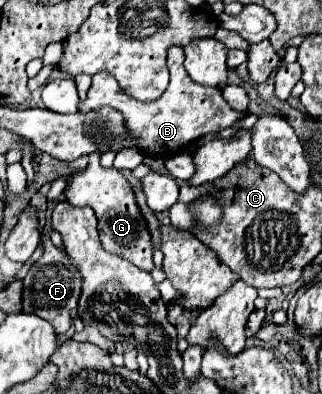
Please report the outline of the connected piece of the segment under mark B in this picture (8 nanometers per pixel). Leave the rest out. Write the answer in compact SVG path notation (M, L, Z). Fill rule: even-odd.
M170 47L168 49L168 69L170 69L170 85L164 91L164 95L152 103L136 101L134 97L122 93L118 81L102 71L92 77L92 87L88 91L88 97L84 103L80 103L80 111L88 113L98 107L112 107L124 115L124 125L128 133L132 135L132 141L140 151L152 157L170 159L176 153L182 153L192 141L212 133L222 131L230 127L240 113L230 109L230 105L224 101L218 87L204 87L190 79L190 75L184 69L184 49L182 47Z

